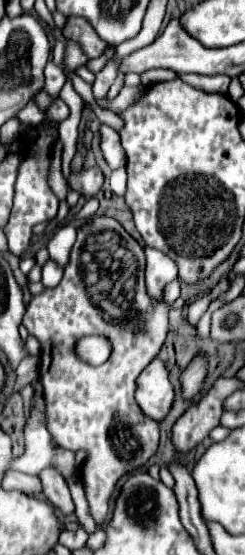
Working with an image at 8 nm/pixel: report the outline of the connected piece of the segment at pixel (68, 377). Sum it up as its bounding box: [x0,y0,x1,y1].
[24,216,168,526]

